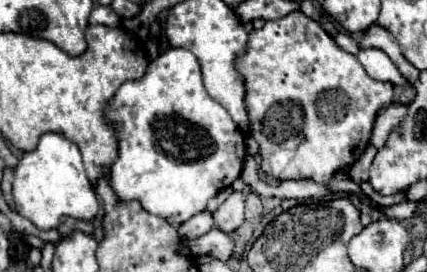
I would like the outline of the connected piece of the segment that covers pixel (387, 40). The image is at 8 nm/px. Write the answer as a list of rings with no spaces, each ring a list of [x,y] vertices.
[[[370,26],[368,30],[366,30],[366,34],[364,34],[364,38],[360,40],[360,48],[362,48],[362,44],[368,44],[370,48],[380,48],[380,50],[384,50],[390,58],[394,58],[394,50],[396,50],[396,38],[388,32],[388,30],[384,30],[382,26]]]

